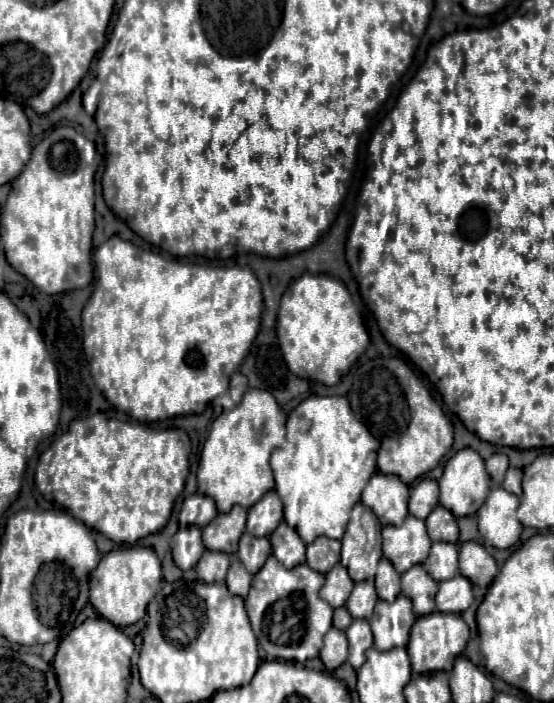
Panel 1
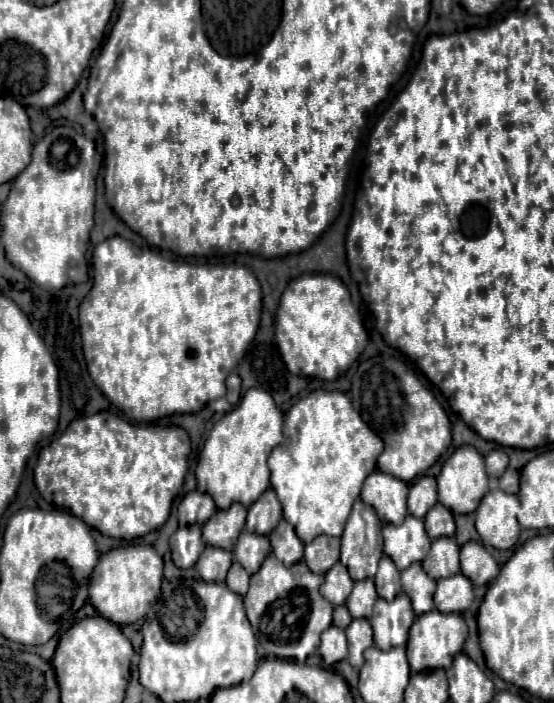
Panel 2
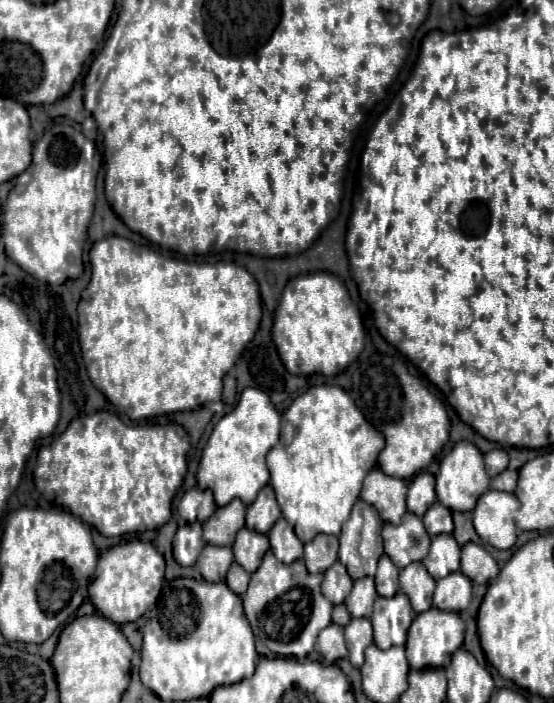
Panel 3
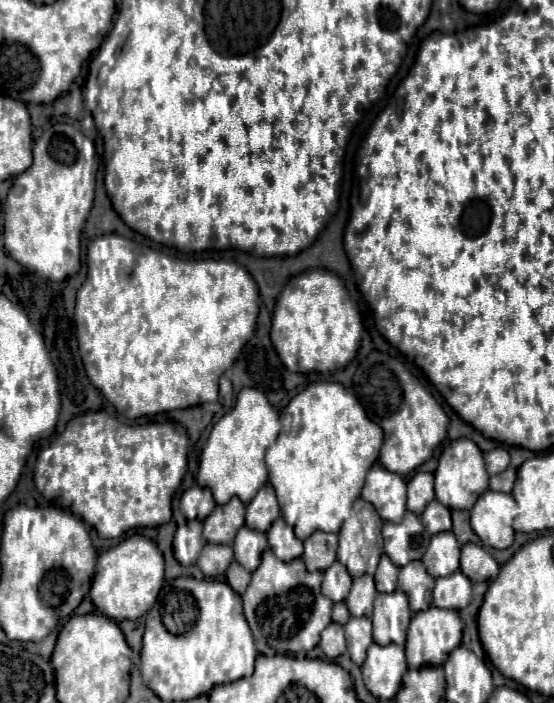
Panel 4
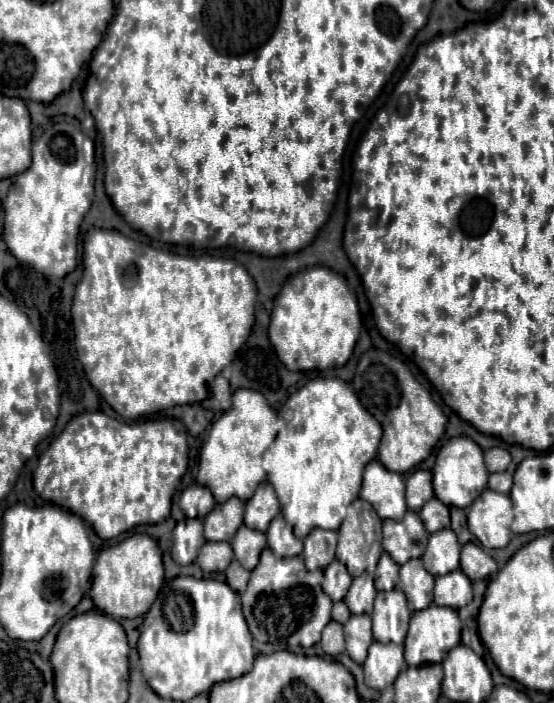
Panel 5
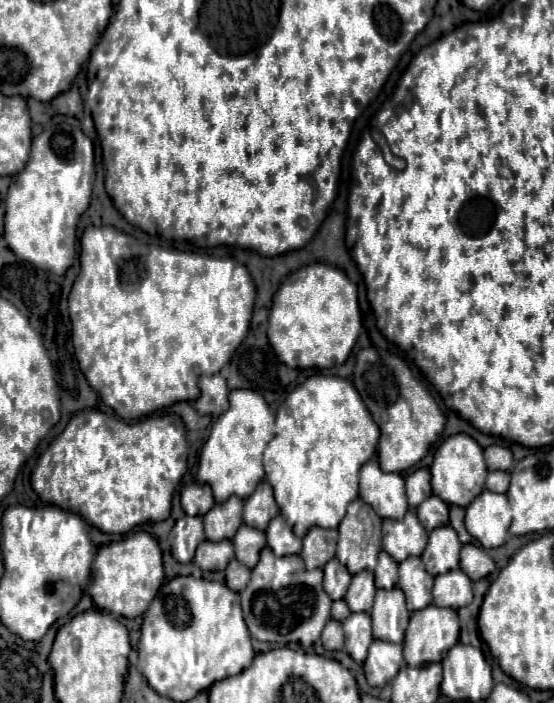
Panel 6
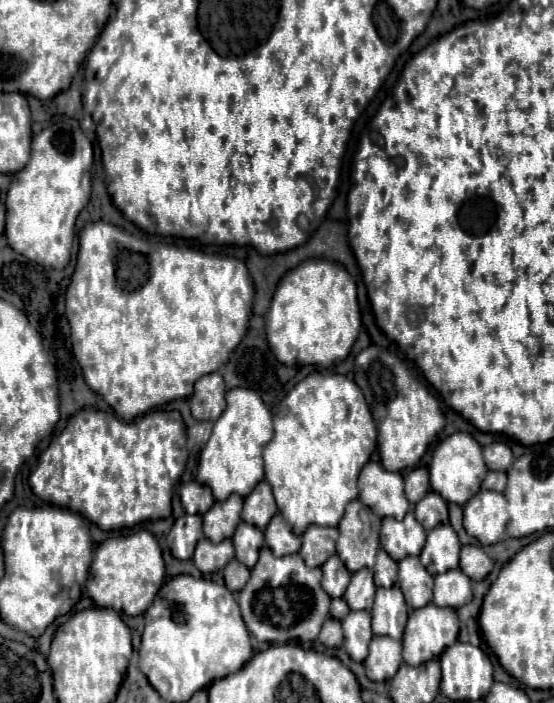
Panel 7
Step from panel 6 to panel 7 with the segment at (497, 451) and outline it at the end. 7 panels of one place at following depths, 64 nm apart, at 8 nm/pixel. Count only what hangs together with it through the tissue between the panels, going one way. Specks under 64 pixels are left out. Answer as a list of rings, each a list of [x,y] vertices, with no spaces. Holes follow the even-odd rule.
[[[492,442],[484,446],[484,460],[490,470],[508,470],[514,462],[512,450],[502,442]]]

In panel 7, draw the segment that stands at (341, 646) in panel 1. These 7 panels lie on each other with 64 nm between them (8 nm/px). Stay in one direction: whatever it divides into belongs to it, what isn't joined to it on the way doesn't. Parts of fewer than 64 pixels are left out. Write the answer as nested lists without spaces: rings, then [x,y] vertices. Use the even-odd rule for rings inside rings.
[[[334,618],[326,620],[324,626],[322,626],[322,632],[320,632],[318,640],[320,640],[324,646],[328,646],[328,648],[338,648],[338,646],[342,644],[342,640],[344,640],[344,634],[342,634],[342,626],[340,626],[340,622],[334,620]]]

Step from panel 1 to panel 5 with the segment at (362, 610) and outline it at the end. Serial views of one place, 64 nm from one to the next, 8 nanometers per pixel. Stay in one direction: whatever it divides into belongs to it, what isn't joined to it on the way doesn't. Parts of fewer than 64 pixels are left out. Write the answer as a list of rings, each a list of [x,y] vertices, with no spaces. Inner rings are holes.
[[[360,574],[358,578],[352,580],[352,586],[348,590],[348,596],[344,598],[344,602],[348,604],[352,614],[372,614],[372,602],[376,596],[376,588],[374,588],[374,578],[370,574]]]

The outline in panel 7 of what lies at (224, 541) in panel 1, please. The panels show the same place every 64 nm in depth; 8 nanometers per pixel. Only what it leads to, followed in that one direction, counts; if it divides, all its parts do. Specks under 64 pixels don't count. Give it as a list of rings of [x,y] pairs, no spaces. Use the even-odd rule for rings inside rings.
[[[232,494],[224,502],[216,502],[202,516],[204,518],[204,536],[212,542],[232,538],[232,532],[236,530],[236,524],[240,522],[242,504],[244,504],[244,498],[238,494]]]

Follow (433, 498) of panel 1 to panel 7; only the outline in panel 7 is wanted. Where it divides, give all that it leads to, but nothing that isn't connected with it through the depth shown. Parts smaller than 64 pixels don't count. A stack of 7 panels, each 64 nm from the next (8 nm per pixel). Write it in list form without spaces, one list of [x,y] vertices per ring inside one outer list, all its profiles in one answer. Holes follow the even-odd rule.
[[[414,468],[410,474],[404,476],[404,482],[406,482],[406,496],[410,504],[416,504],[416,500],[422,500],[430,492],[428,468]]]

